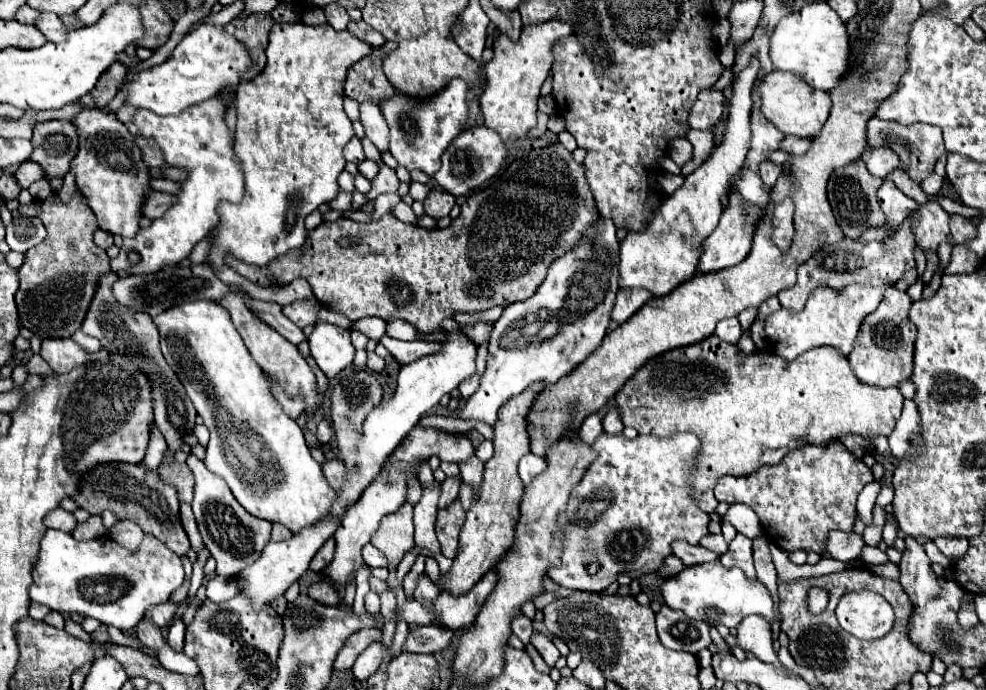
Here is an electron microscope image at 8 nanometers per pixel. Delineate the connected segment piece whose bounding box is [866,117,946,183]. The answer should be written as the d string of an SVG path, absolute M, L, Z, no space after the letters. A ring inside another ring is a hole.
M872 117L866 123L866 137L868 137L868 147L870 149L872 147L890 147L892 151L896 151L898 157L902 159L902 167L908 169L908 177L914 183L924 181L934 171L934 165L936 165L938 157L946 153L944 141L942 141L942 131L936 125L914 123L914 125L902 127L902 125L894 125L890 121L882 121L878 117Z

